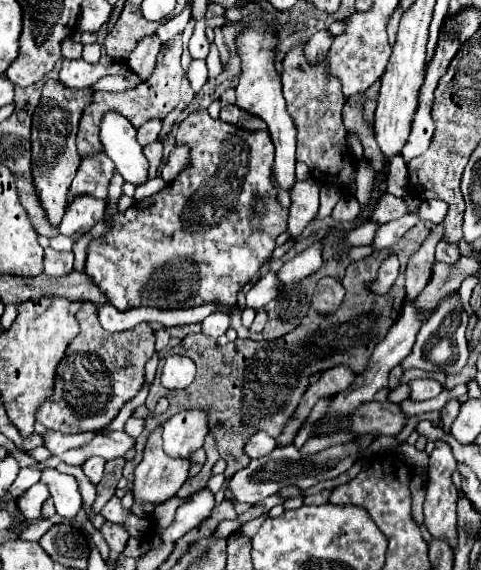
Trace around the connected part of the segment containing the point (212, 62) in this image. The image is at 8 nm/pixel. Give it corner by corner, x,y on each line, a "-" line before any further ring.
215,43
210,44
209,55
207,55
207,69
209,69
209,77
217,77
221,73
221,59
219,59
219,51

